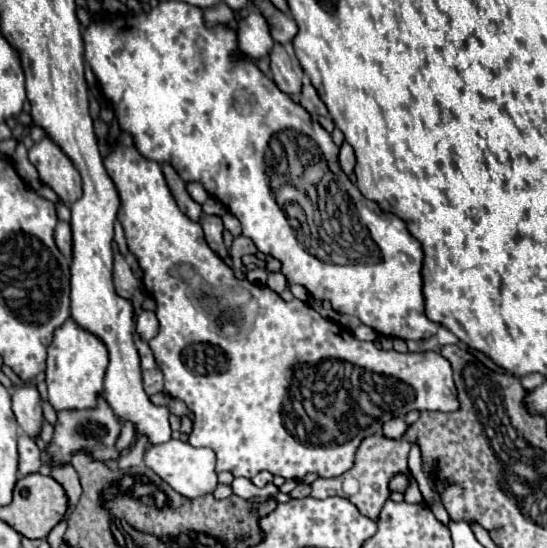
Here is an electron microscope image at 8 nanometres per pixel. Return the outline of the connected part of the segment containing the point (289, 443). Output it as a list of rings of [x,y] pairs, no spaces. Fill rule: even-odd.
[[[117,143],[113,151],[103,159],[103,163],[121,197],[121,209],[117,219],[121,221],[125,229],[129,251],[139,259],[139,265],[145,271],[143,285],[157,303],[155,313],[159,319],[159,333],[149,341],[149,347],[153,349],[155,361],[159,361],[159,367],[165,375],[165,393],[169,393],[171,397],[177,397],[189,407],[189,411],[193,411],[195,423],[193,423],[193,433],[189,435],[189,443],[193,447],[213,449],[217,455],[217,471],[231,471],[235,477],[247,477],[247,479],[253,479],[259,471],[269,471],[283,479],[303,479],[311,471],[315,471],[321,477],[337,477],[345,473],[347,469],[351,469],[359,443],[367,435],[379,433],[385,421],[393,417],[403,417],[405,413],[413,411],[413,405],[417,411],[423,411],[423,409],[455,411],[459,407],[451,365],[439,353],[435,351],[397,353],[393,349],[383,351],[373,341],[355,339],[351,331],[347,331],[343,325],[323,319],[313,307],[305,305],[299,299],[283,301],[277,293],[273,293],[265,285],[253,285],[247,279],[241,279],[241,281],[235,279],[233,271],[221,261],[221,257],[215,251],[211,251],[211,247],[207,247],[201,225],[191,221],[177,207],[167,187],[167,181],[161,173],[161,165],[157,161],[143,157],[135,147],[121,147]],[[183,263],[191,265],[203,279],[219,279],[227,287],[243,287],[245,291],[251,293],[251,297],[257,299],[255,329],[245,339],[229,341],[221,335],[219,339],[215,339],[215,333],[207,327],[207,315],[203,311],[197,311],[191,299],[187,297],[187,283],[171,271],[173,267],[179,267]],[[325,359],[349,363],[351,367],[359,367],[359,371],[367,371],[367,375],[371,375],[371,395],[375,397],[375,423],[371,423],[367,431],[359,431],[355,439],[347,439],[347,443],[339,443],[339,447],[303,447],[303,443],[295,443],[295,439],[287,435],[289,421],[285,419],[285,413],[283,413],[285,403],[289,401],[293,367],[295,365],[317,367]]]

